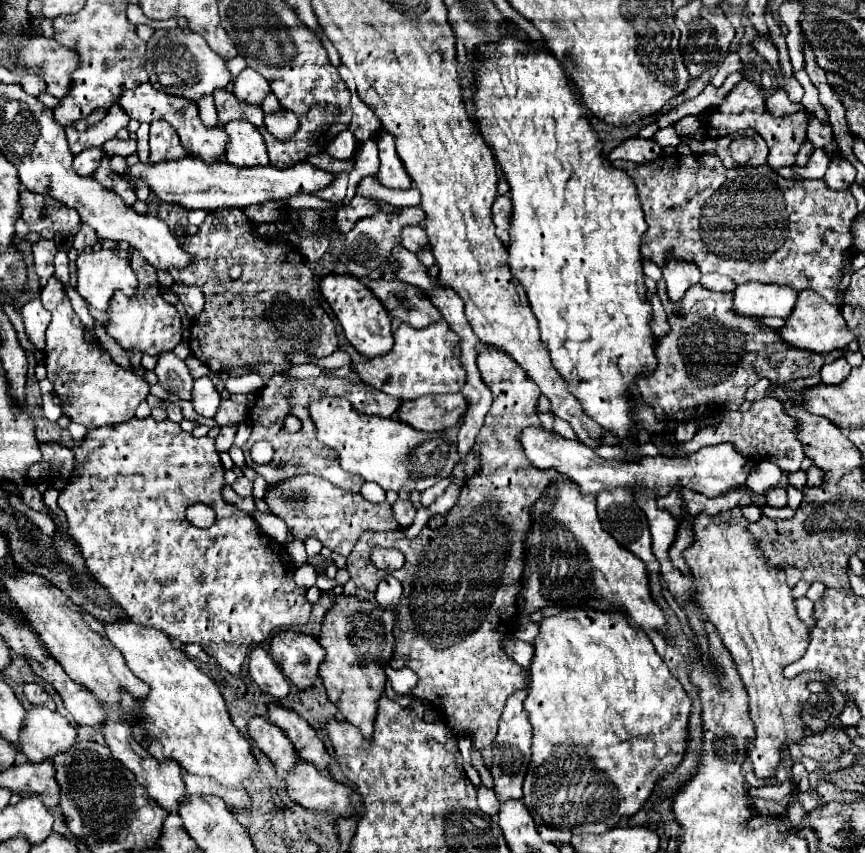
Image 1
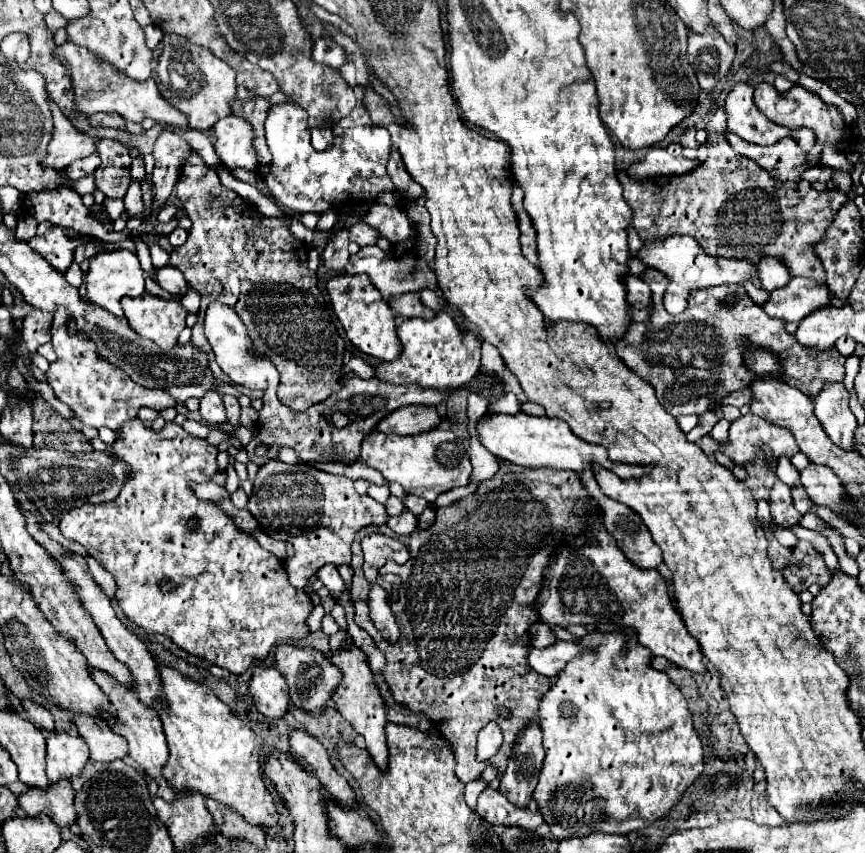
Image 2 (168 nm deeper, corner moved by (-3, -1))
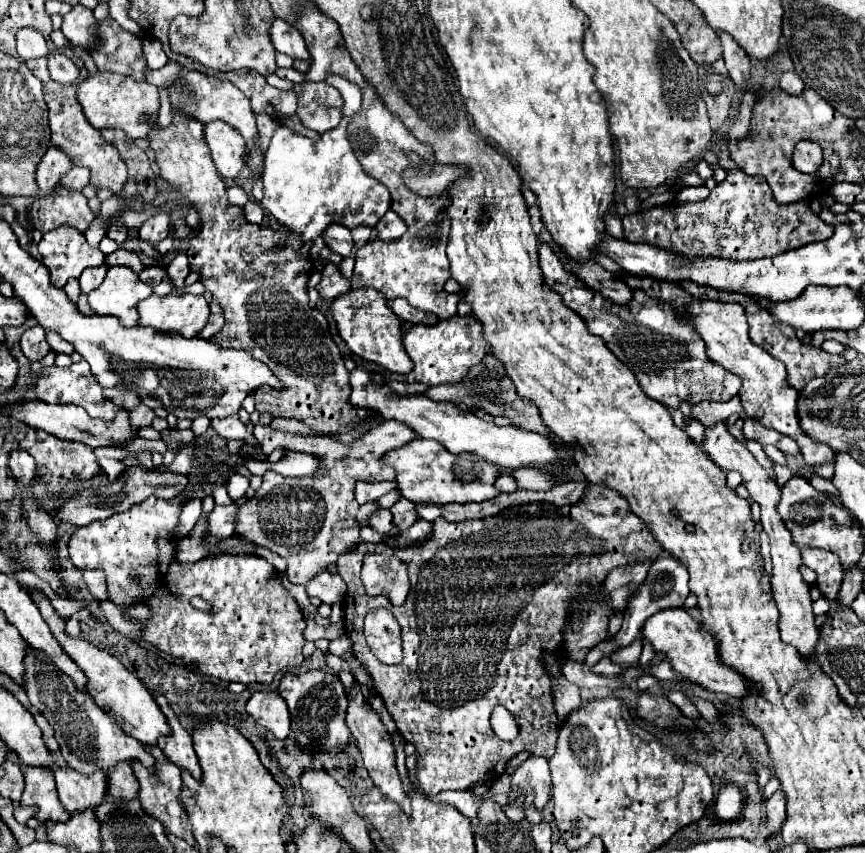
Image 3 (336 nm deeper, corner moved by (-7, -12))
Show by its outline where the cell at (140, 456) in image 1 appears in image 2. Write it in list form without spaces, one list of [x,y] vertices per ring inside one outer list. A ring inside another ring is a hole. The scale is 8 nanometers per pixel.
[[[131,419],[121,429],[113,453],[131,465],[135,477],[127,481],[115,501],[83,505],[63,513],[59,529],[67,539],[81,543],[89,555],[99,557],[99,563],[113,575],[117,583],[115,599],[127,619],[149,633],[167,635],[187,653],[231,673],[245,673],[255,661],[263,661],[277,643],[295,643],[309,635],[305,619],[313,611],[311,597],[287,581],[283,563],[273,553],[239,531],[213,501],[199,501],[189,487],[189,481],[205,483],[217,473],[217,449],[207,439],[185,433],[177,423],[167,423],[161,433],[155,433],[143,427],[139,419]],[[191,513],[199,517],[199,531],[185,527]]]

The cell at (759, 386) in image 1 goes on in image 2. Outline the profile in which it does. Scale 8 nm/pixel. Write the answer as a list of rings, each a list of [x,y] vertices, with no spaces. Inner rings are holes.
[[[739,389],[735,393],[729,393],[721,405],[735,405],[735,407],[743,407],[743,405],[751,405],[751,391],[749,389]]]

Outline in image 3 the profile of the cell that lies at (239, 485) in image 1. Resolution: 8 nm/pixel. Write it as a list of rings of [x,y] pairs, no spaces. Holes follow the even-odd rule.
[[[215,506],[209,516],[209,542],[215,544],[227,536],[235,534],[235,520],[237,520],[237,506]]]

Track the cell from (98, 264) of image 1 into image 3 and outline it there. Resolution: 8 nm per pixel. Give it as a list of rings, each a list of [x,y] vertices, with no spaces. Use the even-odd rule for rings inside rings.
[[[111,266],[103,284],[89,294],[89,306],[95,314],[115,316],[123,326],[137,324],[137,302],[149,298],[151,286],[143,282],[129,266]]]

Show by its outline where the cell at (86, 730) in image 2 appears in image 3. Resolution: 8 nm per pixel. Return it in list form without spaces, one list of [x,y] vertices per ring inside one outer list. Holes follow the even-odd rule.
[[[129,762],[119,764],[119,768],[111,768],[111,772],[107,772],[105,778],[107,778],[107,792],[111,798],[123,798],[123,800],[137,798],[139,784]]]

